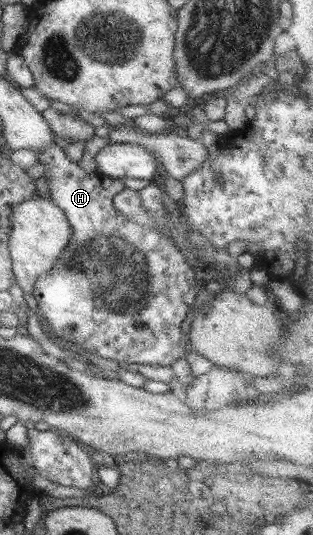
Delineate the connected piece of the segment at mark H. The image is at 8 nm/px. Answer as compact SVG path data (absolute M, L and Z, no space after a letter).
M54 143L35 151L35 156L45 171L42 176L47 179L48 198L66 215L72 232L52 269L41 275L32 289L31 295L40 309L42 321L61 341L120 365L170 366L176 359L184 358L186 327L183 322L194 312L201 295L194 281L193 268L186 264L185 257L166 236L164 219L167 213L162 205L162 191L151 182L137 191L142 208L150 217L146 226L140 226L114 210L113 195L125 188L119 179L87 172L72 163Z

